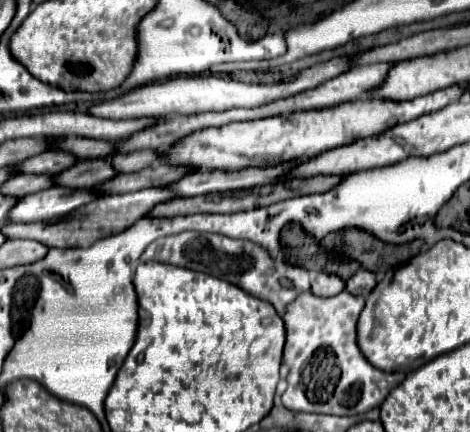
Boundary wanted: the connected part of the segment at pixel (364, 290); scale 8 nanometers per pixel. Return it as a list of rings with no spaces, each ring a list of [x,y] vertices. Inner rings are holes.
[[[360,269],[346,281],[346,289],[354,295],[368,297],[372,293],[372,287],[376,287],[376,273],[372,273],[368,269]]]

